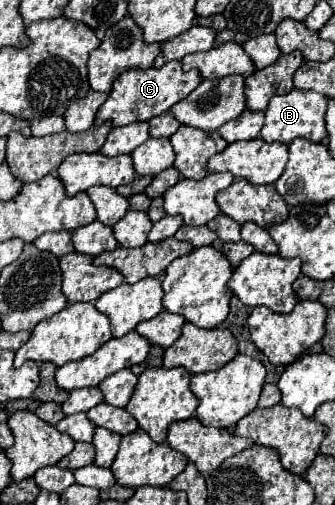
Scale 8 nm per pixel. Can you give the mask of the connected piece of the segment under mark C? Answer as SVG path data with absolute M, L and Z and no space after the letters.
M169 61L161 69L149 67L149 69L125 71L115 79L107 101L101 105L101 109L97 113L95 125L101 125L109 119L113 121L115 127L123 127L123 125L129 125L133 121L149 121L151 117L169 111L175 103L185 99L201 81L203 81L201 73L197 69L183 71L181 61Z

